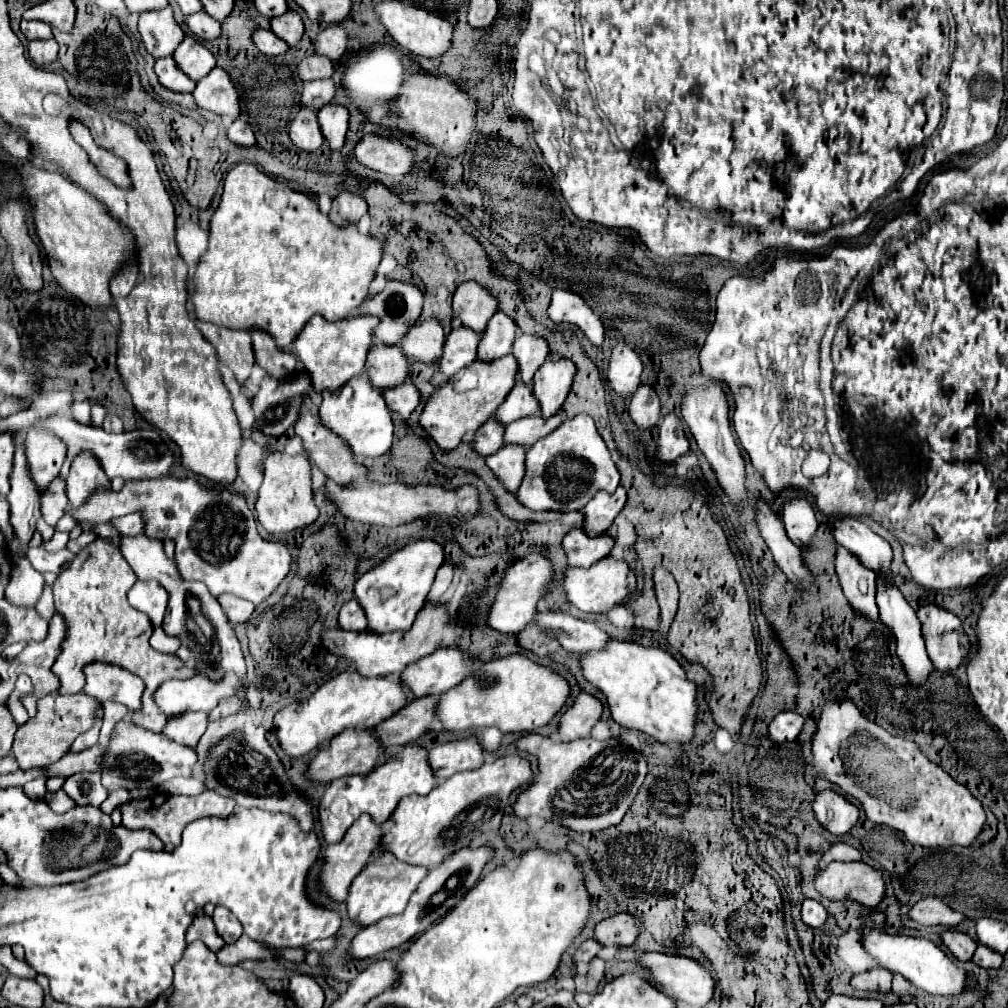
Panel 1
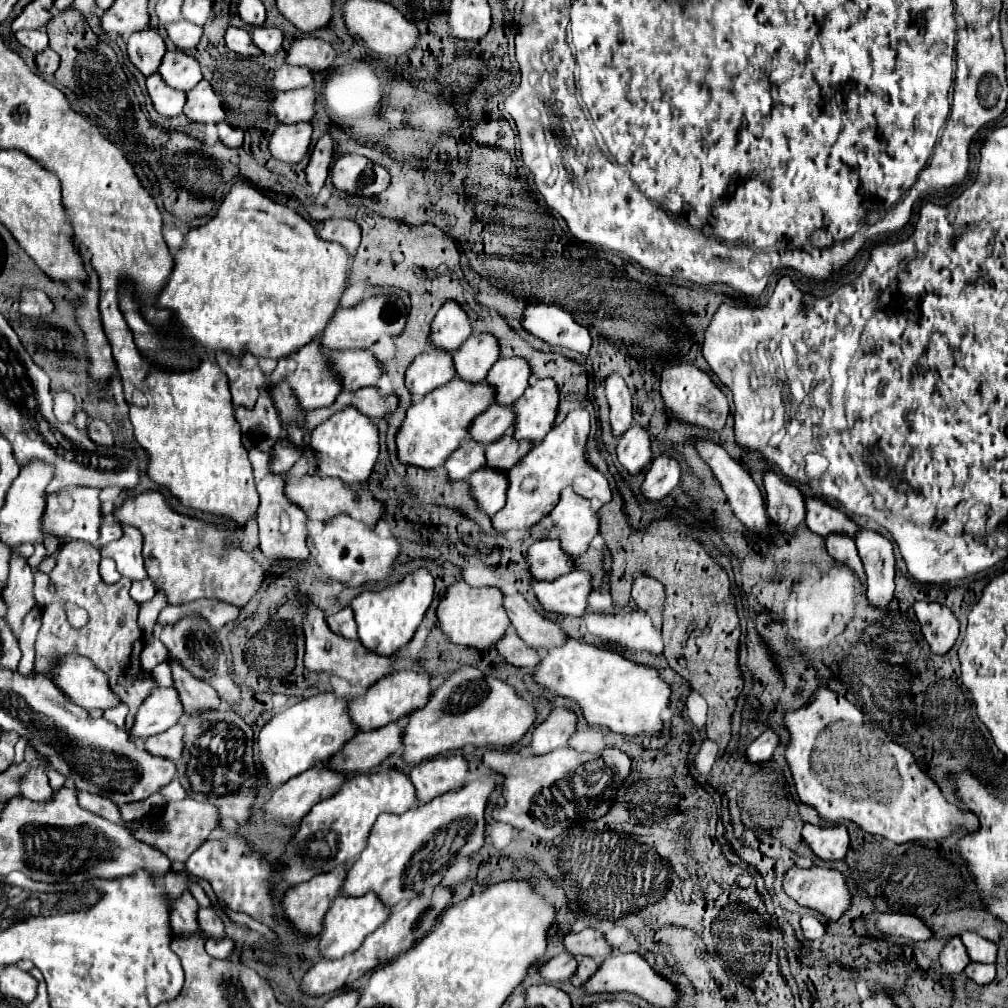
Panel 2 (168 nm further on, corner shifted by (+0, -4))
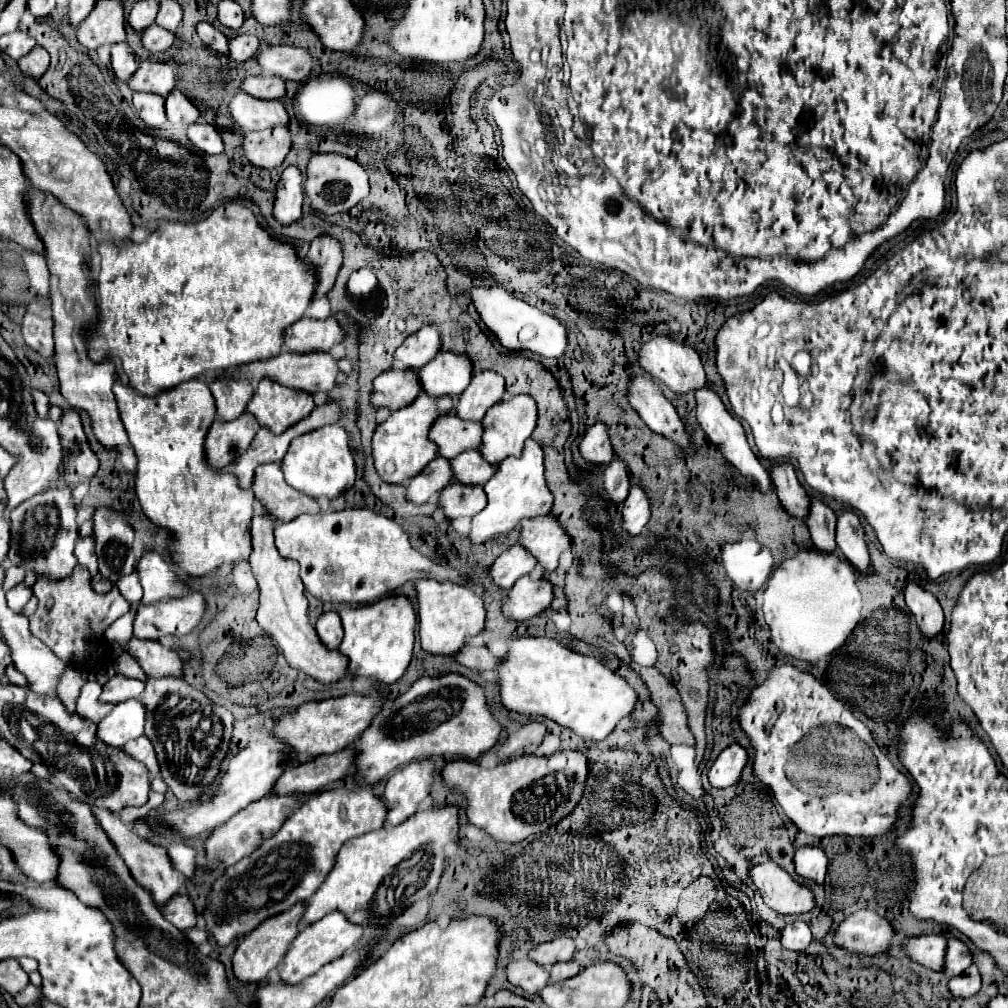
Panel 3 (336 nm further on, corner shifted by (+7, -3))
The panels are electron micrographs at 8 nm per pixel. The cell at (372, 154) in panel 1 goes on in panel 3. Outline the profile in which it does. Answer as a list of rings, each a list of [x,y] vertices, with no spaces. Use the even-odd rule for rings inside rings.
[[[334,152],[314,154],[308,166],[304,168],[304,176],[306,176],[304,194],[308,196],[310,208],[322,216],[334,216],[338,212],[348,212],[362,198],[366,198],[370,190],[366,170],[356,160],[344,158],[344,154],[334,154]]]

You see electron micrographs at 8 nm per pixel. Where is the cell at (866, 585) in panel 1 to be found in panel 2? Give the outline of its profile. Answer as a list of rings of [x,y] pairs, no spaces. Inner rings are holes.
[[[831,535],[831,537],[827,537],[825,541],[827,541],[827,551],[829,551],[829,555],[831,555],[837,563],[853,569],[853,571],[857,573],[859,581],[865,583],[867,577],[865,577],[863,561],[859,559],[855,541],[851,541],[847,535]]]

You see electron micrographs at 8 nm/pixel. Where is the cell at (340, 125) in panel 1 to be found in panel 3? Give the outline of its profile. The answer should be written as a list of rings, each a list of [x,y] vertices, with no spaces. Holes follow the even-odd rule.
[[[290,166],[282,172],[274,190],[274,218],[280,224],[292,224],[302,216],[302,172]]]

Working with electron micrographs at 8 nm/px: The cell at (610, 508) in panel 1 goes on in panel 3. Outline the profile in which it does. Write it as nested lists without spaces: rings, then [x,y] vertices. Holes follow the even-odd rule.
[[[538,516],[520,522],[520,540],[518,540],[538,562],[544,572],[552,572],[558,566],[562,552],[572,548],[572,540],[560,528],[560,522],[554,516]]]

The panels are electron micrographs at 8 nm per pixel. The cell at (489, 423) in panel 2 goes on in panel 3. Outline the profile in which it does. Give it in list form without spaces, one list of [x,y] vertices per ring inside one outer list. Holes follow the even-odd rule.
[[[440,416],[430,426],[428,438],[438,446],[438,456],[452,458],[480,444],[480,424],[464,424],[456,416]]]

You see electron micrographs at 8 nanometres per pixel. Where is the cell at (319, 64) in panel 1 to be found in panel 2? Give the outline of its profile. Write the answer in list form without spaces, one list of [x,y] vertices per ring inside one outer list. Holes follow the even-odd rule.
[[[285,63],[271,79],[271,89],[273,91],[289,91],[289,89],[307,87],[307,85],[313,85],[313,77],[315,77],[315,73],[311,69]]]

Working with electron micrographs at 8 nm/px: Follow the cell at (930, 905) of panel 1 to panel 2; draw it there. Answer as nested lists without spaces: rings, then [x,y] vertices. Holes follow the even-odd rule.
[[[911,913],[879,915],[877,927],[887,937],[905,937],[905,939],[913,939],[913,941],[925,941],[935,935],[933,929],[921,917],[911,915]]]

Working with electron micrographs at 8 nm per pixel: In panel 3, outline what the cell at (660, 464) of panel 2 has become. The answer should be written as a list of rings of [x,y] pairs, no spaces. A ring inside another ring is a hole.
[[[632,486],[628,498],[622,504],[622,530],[630,536],[638,536],[650,518],[650,502],[642,488]]]

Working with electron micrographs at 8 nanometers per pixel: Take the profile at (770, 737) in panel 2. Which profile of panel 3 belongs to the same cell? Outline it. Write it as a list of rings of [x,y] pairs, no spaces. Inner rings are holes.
[[[732,744],[726,750],[722,750],[708,770],[710,786],[724,790],[724,788],[736,784],[742,774],[742,768],[746,766],[746,760],[748,760],[748,754],[738,744]]]

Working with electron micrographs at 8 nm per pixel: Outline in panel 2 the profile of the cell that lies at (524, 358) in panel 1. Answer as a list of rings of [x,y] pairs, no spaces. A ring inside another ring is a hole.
[[[503,357],[491,367],[487,383],[495,385],[499,405],[513,405],[527,389],[529,377],[531,377],[531,365],[527,359]]]

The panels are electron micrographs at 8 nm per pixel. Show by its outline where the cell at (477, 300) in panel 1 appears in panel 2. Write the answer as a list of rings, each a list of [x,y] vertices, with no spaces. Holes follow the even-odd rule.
[[[445,301],[431,323],[431,341],[435,347],[455,351],[471,335],[471,319],[457,301]]]

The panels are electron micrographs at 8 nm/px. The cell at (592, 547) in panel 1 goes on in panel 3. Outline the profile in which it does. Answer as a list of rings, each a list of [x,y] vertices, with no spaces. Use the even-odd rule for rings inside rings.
[[[514,544],[494,560],[494,564],[488,568],[488,576],[496,586],[508,590],[520,576],[530,574],[534,566],[536,560],[532,560],[532,556],[528,556],[520,544]]]

